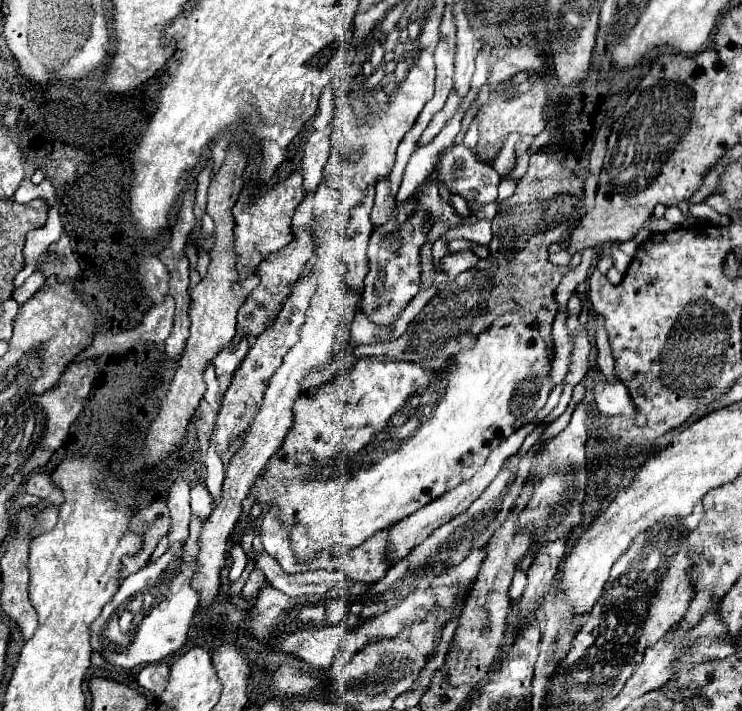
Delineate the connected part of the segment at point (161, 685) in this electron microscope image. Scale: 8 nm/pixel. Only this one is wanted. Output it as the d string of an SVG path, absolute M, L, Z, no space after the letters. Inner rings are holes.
M153 663L153 665L147 665L139 671L137 675L137 683L155 693L155 695L161 695L165 691L165 685L169 681L169 665L167 663Z

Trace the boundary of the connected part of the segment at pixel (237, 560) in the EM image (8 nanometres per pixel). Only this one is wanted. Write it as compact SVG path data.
M233 542L230 549L230 557L232 559L232 565L229 573L229 581L235 582L241 576L246 563L246 555L239 542Z

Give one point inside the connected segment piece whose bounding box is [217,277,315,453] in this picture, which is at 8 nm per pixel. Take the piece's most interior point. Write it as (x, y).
(243, 399)

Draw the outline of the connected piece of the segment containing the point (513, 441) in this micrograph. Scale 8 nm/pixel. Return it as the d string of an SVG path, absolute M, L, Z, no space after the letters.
M535 419L535 421L531 421L529 425L525 425L525 427L521 427L519 431L515 431L507 441L503 441L501 443L501 447L497 447L491 455L489 455L489 459L487 459L487 463L481 467L481 471L477 471L477 475L475 477L471 477L469 481L465 481L465 483L461 483L461 485L457 485L457 489L451 489L449 493L445 493L445 495L441 495L437 501L433 501L433 503L429 503L429 505L425 505L421 511L417 511L417 513L413 513L409 519L403 519L403 521L399 521L393 529L391 529L391 543L393 543L393 555L399 559L399 557L405 557L415 545L419 545L423 539L427 539L437 527L441 527L443 523L447 523L447 521L451 521L453 517L457 517L459 513L463 513L463 511L467 511L469 509L469 505L483 493L483 489L495 479L495 475L499 473L499 469L503 467L503 463L511 457L511 455L515 455L517 451L519 451L519 447L523 445L523 441L525 441L525 437L527 435L531 435L537 427L541 427L541 425L545 425L545 421L543 419Z

